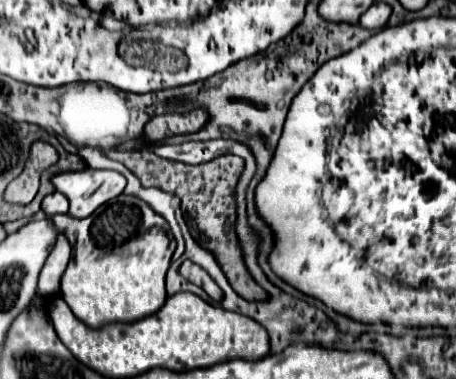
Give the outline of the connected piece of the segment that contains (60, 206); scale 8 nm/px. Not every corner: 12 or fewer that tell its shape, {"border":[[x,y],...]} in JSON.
{"border":[[61,193],[43,199],[41,211],[47,217],[67,213],[69,201]]}

